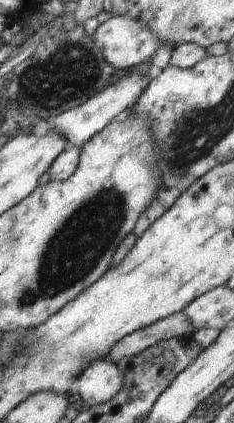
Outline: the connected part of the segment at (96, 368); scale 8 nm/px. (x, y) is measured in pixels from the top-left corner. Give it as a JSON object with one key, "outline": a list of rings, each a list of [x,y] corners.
{"outline":[[[109,358],[93,360],[75,379],[73,389],[88,407],[101,405],[113,399],[123,387],[122,371]]]}

